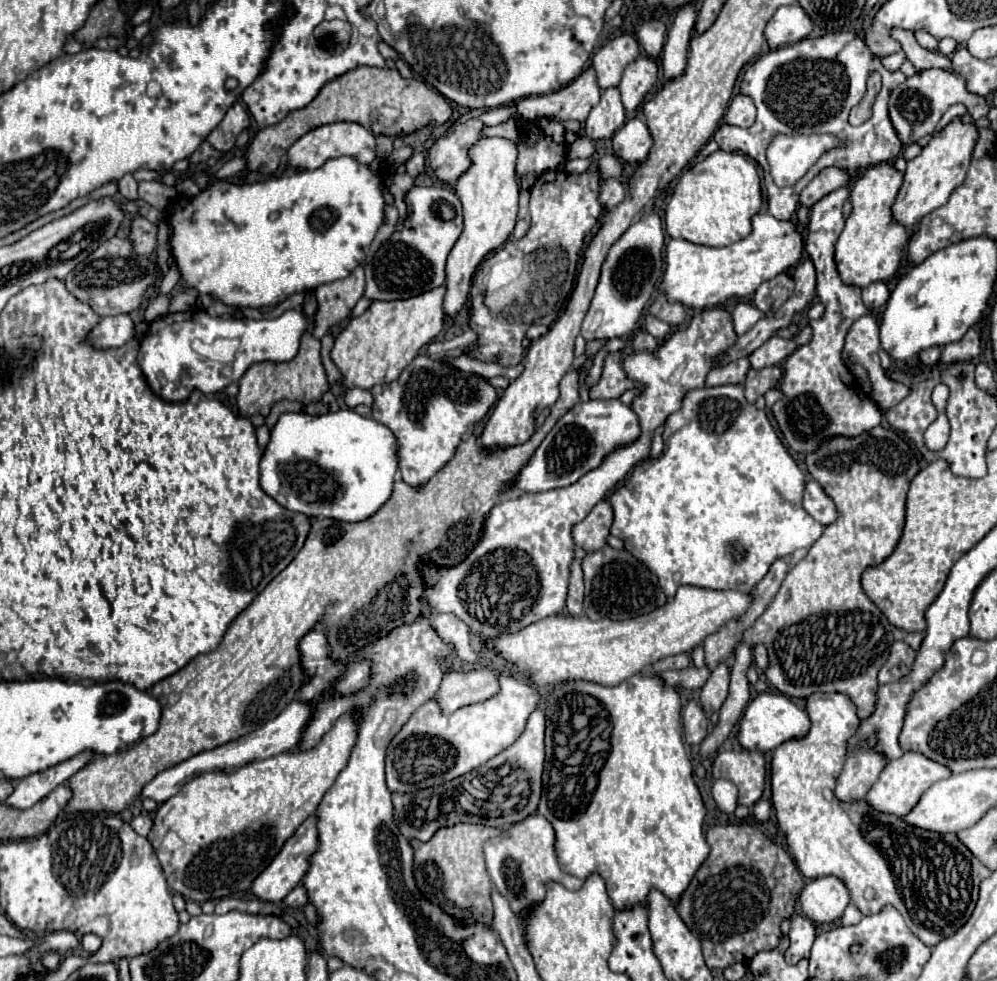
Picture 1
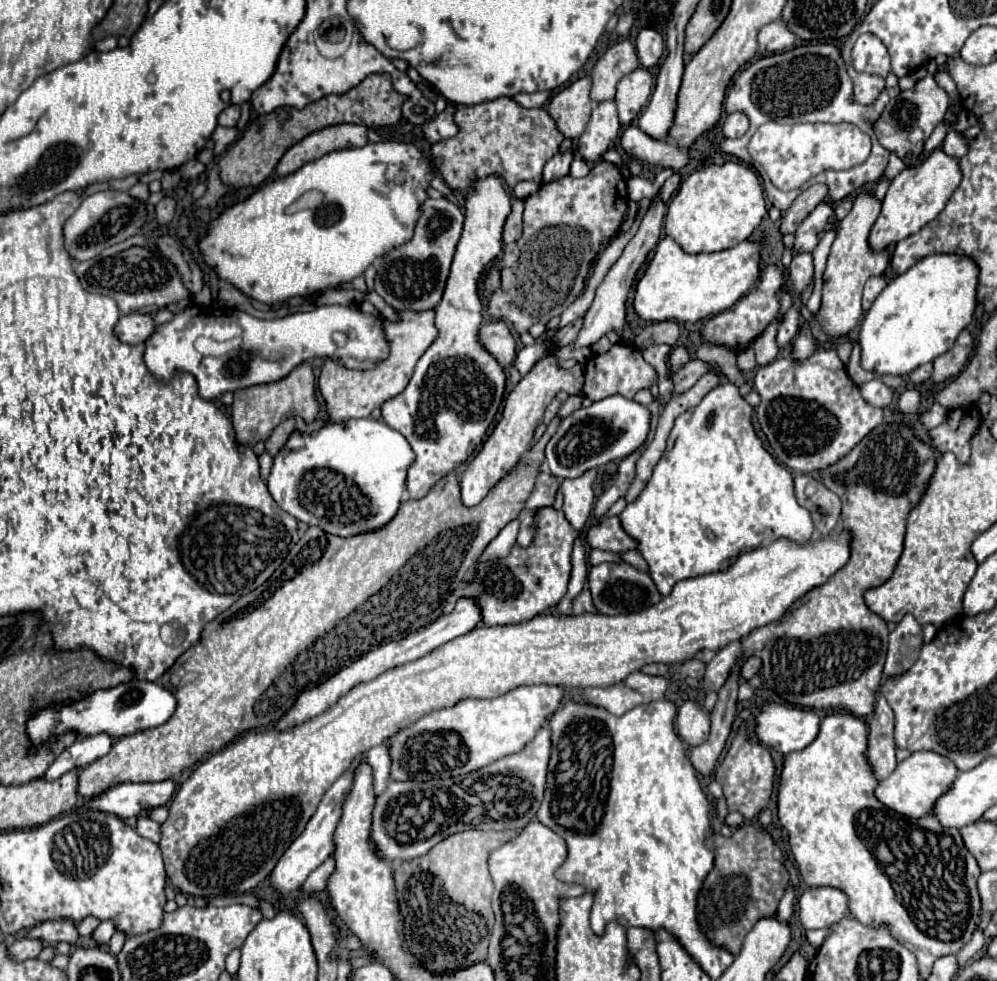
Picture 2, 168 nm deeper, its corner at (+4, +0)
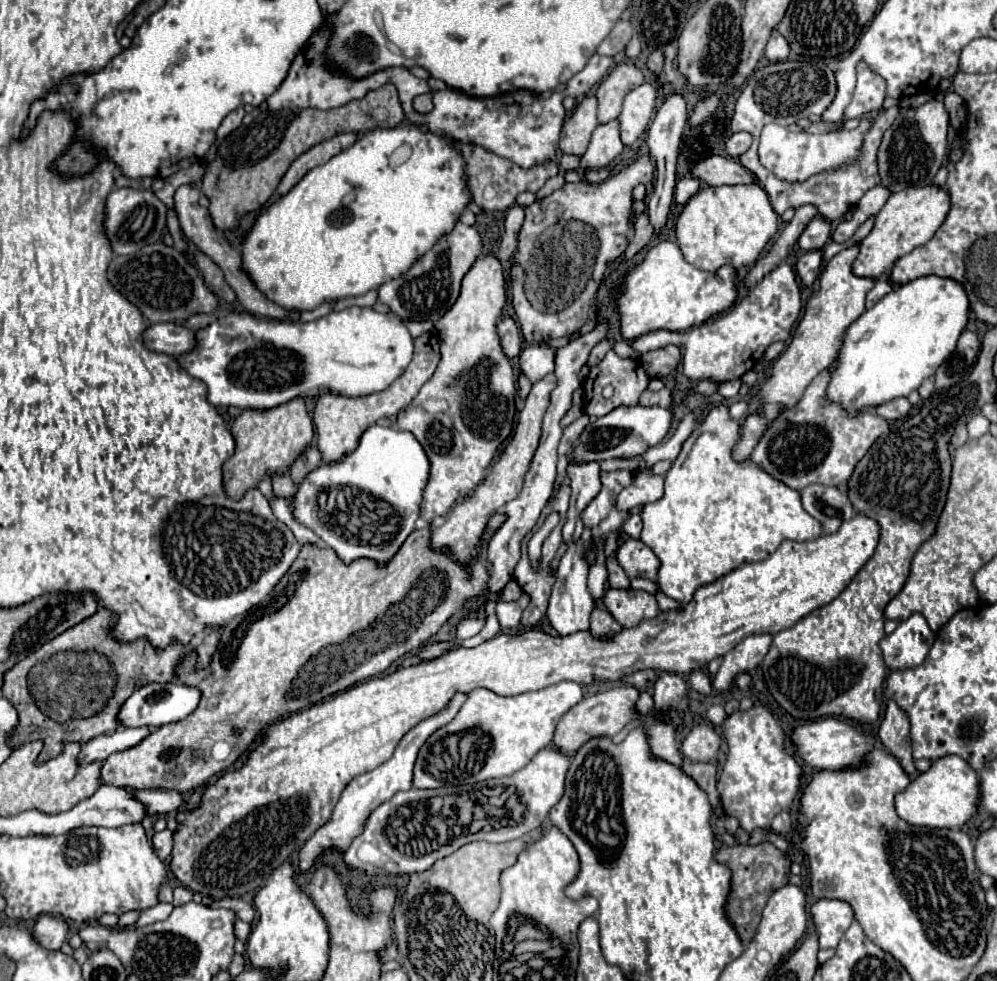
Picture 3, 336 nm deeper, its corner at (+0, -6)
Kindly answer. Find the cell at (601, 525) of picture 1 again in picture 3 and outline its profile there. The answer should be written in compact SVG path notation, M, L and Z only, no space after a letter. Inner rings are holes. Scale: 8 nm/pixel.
M626 536L624 544L620 546L620 566L624 568L630 580L632 578L656 580L660 570L660 560L646 544Z

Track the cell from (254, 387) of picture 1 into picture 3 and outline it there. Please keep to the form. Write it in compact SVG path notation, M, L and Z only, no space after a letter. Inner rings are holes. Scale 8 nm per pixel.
M294 398L282 406L276 406L272 410L244 410L230 428L236 452L232 458L228 458L222 466L222 480L224 480L224 492L228 498L240 500L248 490L256 488L264 476L276 476L290 470L294 460L304 454L308 444L314 438L314 424L312 418L306 412L304 400Z

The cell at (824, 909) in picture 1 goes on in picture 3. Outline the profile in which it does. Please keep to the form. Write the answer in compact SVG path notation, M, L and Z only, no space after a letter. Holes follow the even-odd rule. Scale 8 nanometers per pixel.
M818 900L812 918L820 936L820 948L836 948L854 920L854 910L844 900Z

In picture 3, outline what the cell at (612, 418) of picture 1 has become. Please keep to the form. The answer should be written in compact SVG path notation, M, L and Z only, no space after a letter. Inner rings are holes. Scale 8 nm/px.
M620 406L618 410L612 410L610 414L596 418L586 426L582 436L574 442L572 452L568 454L574 462L590 462L590 460L606 460L606 458L634 458L642 456L648 448L656 446L664 440L664 436L670 430L672 424L672 410L662 406Z

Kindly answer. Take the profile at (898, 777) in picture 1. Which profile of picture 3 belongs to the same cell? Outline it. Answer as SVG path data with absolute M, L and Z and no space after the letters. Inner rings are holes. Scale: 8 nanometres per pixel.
M946 756L932 762L928 772L922 772L912 784L894 800L898 816L914 826L926 828L962 828L978 812L980 776L960 756Z

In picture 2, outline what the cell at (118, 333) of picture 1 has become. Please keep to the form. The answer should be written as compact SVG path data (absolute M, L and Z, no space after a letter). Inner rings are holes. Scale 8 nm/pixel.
M130 314L122 316L114 326L114 334L124 344L140 344L154 330L154 322L148 314Z

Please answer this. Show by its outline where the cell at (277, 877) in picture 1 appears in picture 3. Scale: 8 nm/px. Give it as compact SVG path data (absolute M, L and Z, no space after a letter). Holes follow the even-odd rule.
M456 692L452 696L452 700L448 702L448 706L444 710L440 710L438 714L418 722L412 730L406 732L406 736L400 740L400 744L396 746L394 754L390 756L390 760L386 760L384 764L380 764L376 770L372 772L366 772L366 774L360 774L356 776L342 792L334 812L332 812L332 818L328 824L324 824L300 850L300 870L308 870L320 852L324 852L326 848L340 848L340 850L346 850L352 842L352 838L356 838L360 832L362 832L362 826L364 826L364 820L368 818L370 810L374 810L374 806L380 806L382 802L386 802L388 798L392 798L396 792L400 790L410 790L412 788L412 770L414 770L414 762L416 762L416 756L418 756L418 750L422 748L422 744L442 726L446 726L454 716L456 712L460 710L460 706L464 704L468 696L462 694L462 692Z

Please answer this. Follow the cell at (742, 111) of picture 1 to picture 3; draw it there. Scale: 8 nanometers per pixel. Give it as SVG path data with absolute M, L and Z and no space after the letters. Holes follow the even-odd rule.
M738 132L738 134L734 134L734 136L726 142L726 152L728 152L732 158L738 158L738 156L742 156L742 154L750 148L750 144L752 144L750 134Z

